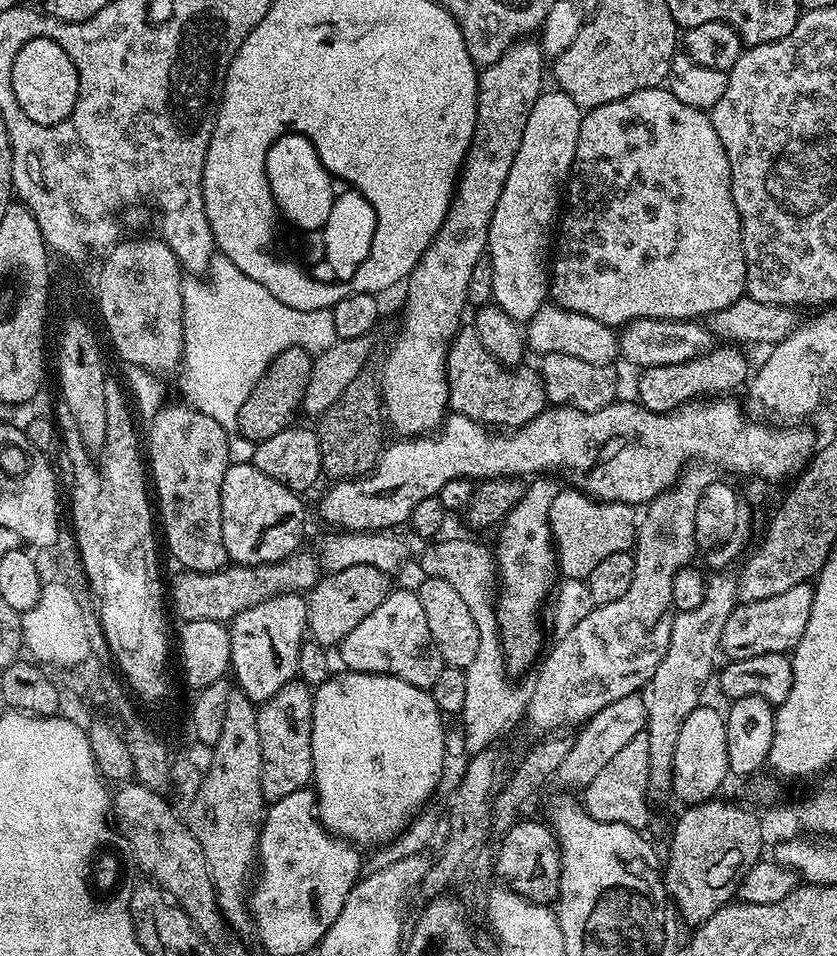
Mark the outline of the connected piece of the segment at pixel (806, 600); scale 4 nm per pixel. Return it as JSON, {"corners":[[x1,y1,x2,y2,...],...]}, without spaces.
{"corners":[[811,583,796,585,784,594,761,601,737,603,736,608,726,618,726,630,722,630,720,650,729,661,754,658,758,654,787,653,796,647,806,630,806,622,810,622,810,606,812,605]]}

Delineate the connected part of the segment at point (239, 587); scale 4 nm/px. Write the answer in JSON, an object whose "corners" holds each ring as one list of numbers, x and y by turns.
{"corners":[[297,550,292,555,273,564,229,566,217,572,177,571,170,584,170,608,176,611,177,621,202,622,218,620,231,622,242,610,262,602,266,598,281,596,287,592,307,593,320,580,321,561,311,551]]}

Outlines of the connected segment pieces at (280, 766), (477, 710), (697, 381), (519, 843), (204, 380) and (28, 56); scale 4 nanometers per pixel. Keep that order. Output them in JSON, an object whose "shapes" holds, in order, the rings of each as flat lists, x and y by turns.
{"shapes":[[[301,679,291,680,282,686,274,698,259,705,256,709,258,722,258,738,262,746,262,794,265,801,286,798,286,794,294,794,294,790,302,790,312,784,312,698,314,692]],[[445,538,433,541,422,554,420,566,425,577,442,578,449,582,450,586,462,597,462,602,469,607,473,615,474,624,479,630,479,644,477,655,465,669,466,689,465,705,460,715,460,724,465,732,465,750,467,754,460,756,444,755,442,774,437,788,439,796,435,797,404,830,403,834,393,841,392,845,379,849,379,852,368,864,369,871,385,869,402,858,421,855,426,848,435,840,436,836,443,831,448,820,449,803,454,800,458,787,466,774,469,755,473,756,484,749,493,747,503,733,512,731,520,721,523,721,527,713,530,700,531,687,514,686,506,677,506,662,508,662,502,637,500,636,500,625,496,614,496,587,498,580,498,569,496,567,493,551,472,540,462,538]],[[713,346,706,354,694,358,685,364,675,364,674,366,658,366,657,368,645,368,639,373,640,381,636,384,638,403,651,412,673,412,684,404,703,401,705,398,720,398,725,394,732,394,740,383,743,385,749,379,748,360,736,346]],[[517,819,511,825,513,828,505,834,496,852,496,862,494,858,495,875,505,876,510,887,528,900,536,904,555,905,560,895,560,843,545,821,543,824,540,820,524,819]],[[225,256,213,259,212,267,207,273,206,279,208,279,208,284,203,284,200,281,203,279,200,278,184,280,184,293,182,294,182,318,184,319,182,369,184,368,184,373,180,376,180,388,184,391,183,399,187,403,197,408,202,414,206,414,206,418,214,418,214,422,218,422,229,434,232,434,236,432,238,410,242,410,242,402,246,402,246,398,250,398,250,390,254,390,258,378,262,378,262,374,268,369,270,362,274,362,274,358,278,358,278,354,282,350,290,350,291,348,301,348,313,354,326,351,330,345,335,344,337,341,336,331,334,330,334,318,332,317,331,308,294,310,294,306,286,306,286,302,278,302,278,298,274,298,274,294,270,294,270,290,266,290,266,286,262,286,259,282,254,282,254,278,248,277,247,274,242,274,242,270,238,270,238,266,234,266,234,262,230,262,230,258]],[[47,36,26,42,18,50,11,68,11,85,19,108,31,121,39,125,56,125,73,112,80,92,77,67,62,46]]]}

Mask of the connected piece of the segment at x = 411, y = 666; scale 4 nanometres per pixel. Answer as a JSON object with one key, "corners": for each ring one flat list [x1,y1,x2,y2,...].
{"corners":[[415,591,389,592,386,602,374,610,374,614,366,614,350,634,338,645,340,660,349,672,376,672,379,676,393,676,402,678,402,682,410,682,410,686,418,686,425,690,431,690,438,674,446,667,442,654,438,654,438,646,430,638,430,626,426,626,426,614,422,611,422,602]]}

